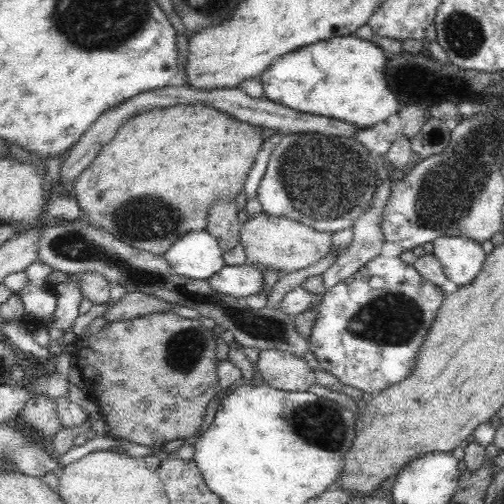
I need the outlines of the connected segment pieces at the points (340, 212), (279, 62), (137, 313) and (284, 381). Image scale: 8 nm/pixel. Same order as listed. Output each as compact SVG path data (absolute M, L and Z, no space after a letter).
M293 133L272 144L269 163L257 194L262 211L284 216L319 232L353 227L376 193L379 177L371 152L351 137Z
M353 35L332 37L283 54L261 74L261 83L265 90L264 96L275 103L304 114L322 114L348 122L357 128L368 129L386 122L392 114L400 112L399 101L388 87L385 74L387 62L387 55L373 39L368 41Z
M141 292L126 293L105 312L106 320L125 321L149 314L173 312L174 304Z
M261 350L254 355L256 373L278 390L307 391L314 384L310 363L281 350Z

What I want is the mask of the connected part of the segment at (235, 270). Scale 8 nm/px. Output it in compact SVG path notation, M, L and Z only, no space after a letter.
M224 266L212 274L206 283L212 290L220 294L235 296L237 299L242 296L252 296L262 290L262 274L254 266Z

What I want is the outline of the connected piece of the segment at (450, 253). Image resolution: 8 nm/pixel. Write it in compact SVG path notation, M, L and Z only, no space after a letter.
M439 237L433 244L433 253L443 267L443 274L458 288L469 285L479 276L488 256L481 244L465 237Z

